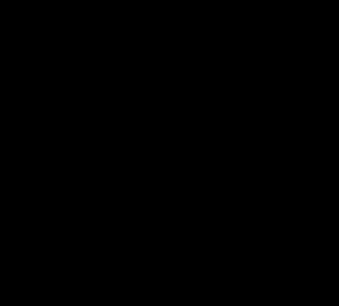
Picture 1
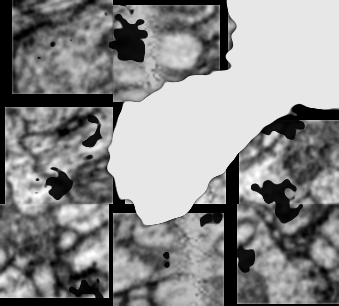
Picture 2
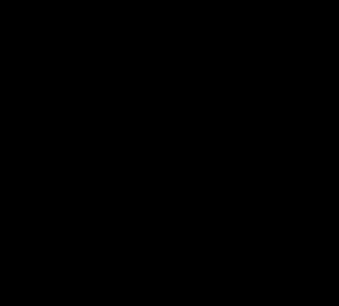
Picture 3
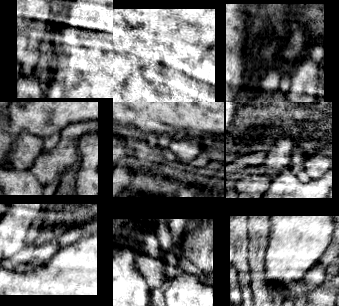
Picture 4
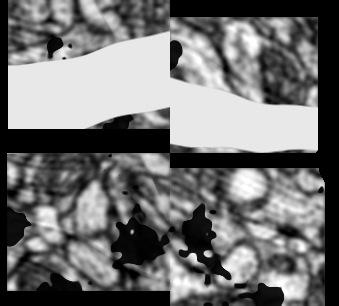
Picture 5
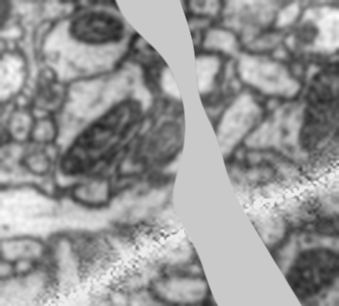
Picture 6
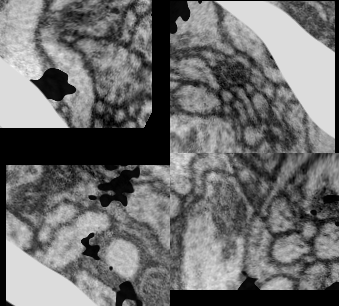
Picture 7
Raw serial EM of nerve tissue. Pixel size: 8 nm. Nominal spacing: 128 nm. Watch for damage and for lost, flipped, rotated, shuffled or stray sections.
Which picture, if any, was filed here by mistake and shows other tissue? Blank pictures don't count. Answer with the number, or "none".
4

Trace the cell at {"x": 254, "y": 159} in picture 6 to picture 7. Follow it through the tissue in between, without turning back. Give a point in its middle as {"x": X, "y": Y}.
{"x": 217, "y": 159}

